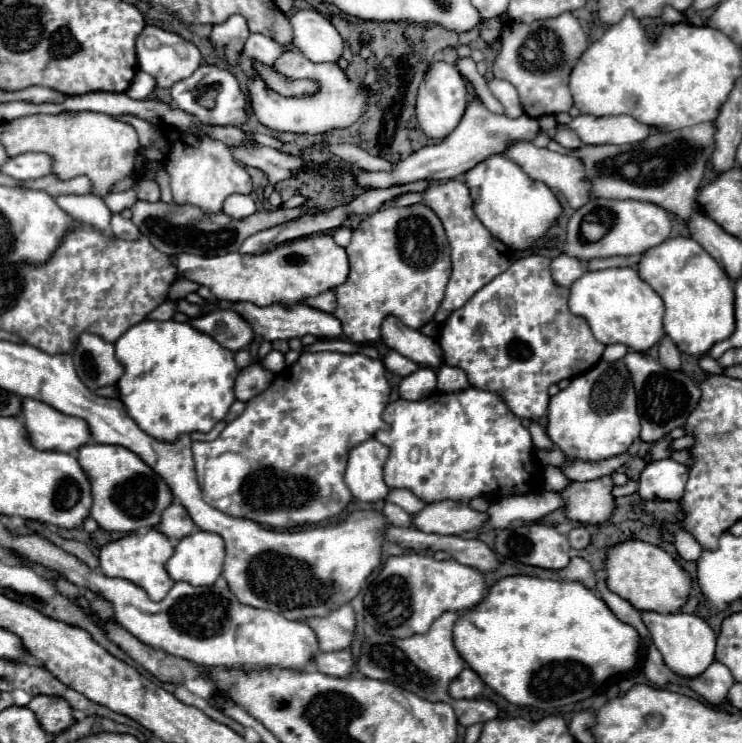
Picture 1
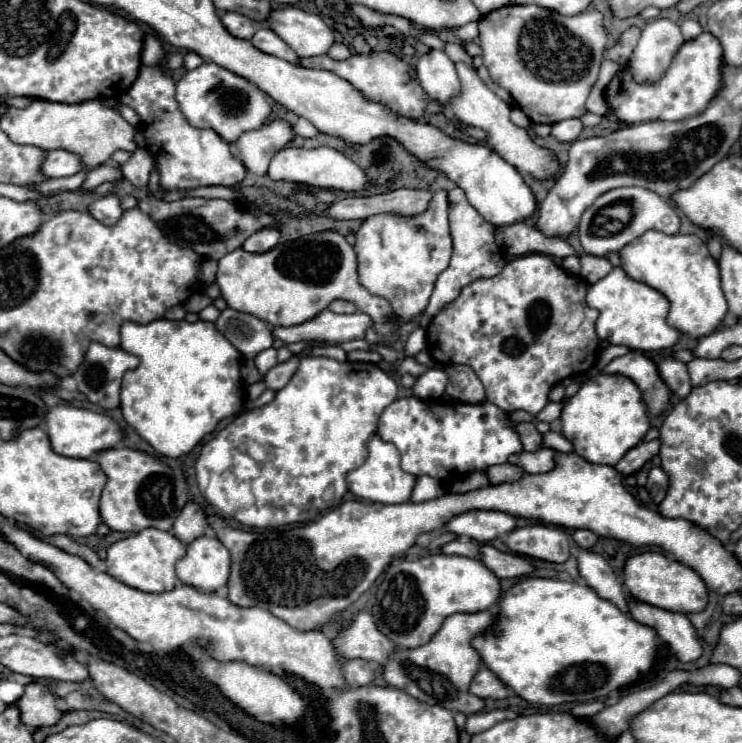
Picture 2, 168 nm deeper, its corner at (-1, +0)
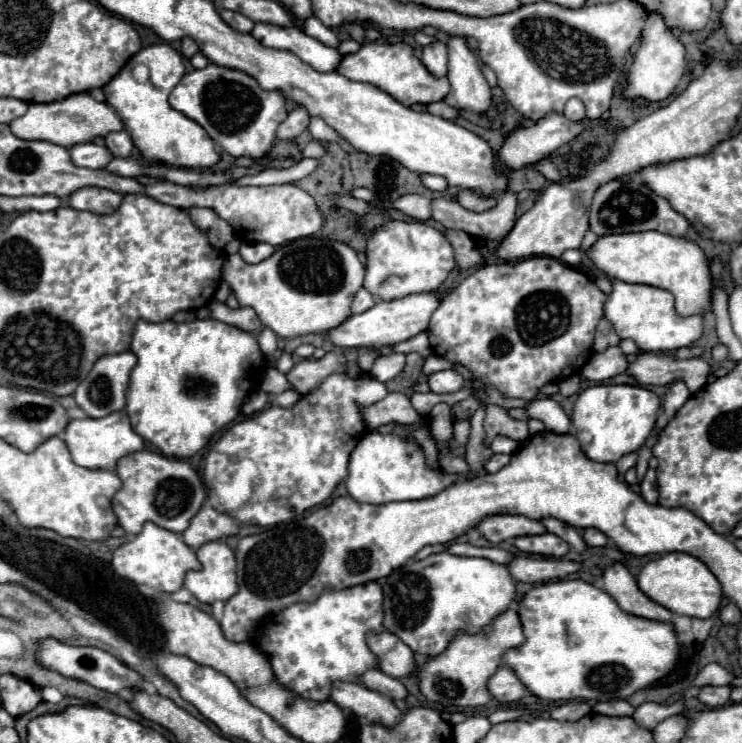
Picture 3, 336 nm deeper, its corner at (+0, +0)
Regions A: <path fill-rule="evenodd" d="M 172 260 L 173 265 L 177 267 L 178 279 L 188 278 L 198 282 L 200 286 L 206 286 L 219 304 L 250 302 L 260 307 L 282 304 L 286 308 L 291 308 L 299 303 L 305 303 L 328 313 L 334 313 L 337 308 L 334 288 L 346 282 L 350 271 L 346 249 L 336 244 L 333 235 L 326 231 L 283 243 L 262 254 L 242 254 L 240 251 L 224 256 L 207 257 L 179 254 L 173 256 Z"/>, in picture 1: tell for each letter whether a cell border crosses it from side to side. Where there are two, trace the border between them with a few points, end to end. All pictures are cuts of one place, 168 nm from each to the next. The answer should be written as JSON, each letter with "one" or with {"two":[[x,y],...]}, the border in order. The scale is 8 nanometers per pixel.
{"A":{"two":[[333,290],[327,289],[316,296],[309,297],[304,302]]}}

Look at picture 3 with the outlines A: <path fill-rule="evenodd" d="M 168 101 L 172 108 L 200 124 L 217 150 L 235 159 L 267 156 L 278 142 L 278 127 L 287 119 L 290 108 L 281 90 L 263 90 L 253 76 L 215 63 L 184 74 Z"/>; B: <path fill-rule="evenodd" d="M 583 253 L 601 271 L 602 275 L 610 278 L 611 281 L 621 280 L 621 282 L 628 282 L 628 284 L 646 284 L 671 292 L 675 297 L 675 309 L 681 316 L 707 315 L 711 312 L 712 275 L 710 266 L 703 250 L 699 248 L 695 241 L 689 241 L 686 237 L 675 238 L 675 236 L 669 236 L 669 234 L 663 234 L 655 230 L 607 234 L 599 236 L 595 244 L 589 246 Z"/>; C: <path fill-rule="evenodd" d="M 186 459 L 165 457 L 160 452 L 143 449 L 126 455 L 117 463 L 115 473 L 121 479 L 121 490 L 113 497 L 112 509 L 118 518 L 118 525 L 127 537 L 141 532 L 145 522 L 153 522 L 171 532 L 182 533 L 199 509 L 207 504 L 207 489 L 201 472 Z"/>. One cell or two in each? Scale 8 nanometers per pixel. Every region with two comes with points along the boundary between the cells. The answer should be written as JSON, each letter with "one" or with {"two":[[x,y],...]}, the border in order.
{"A":"one","B":"one","C":"one"}

